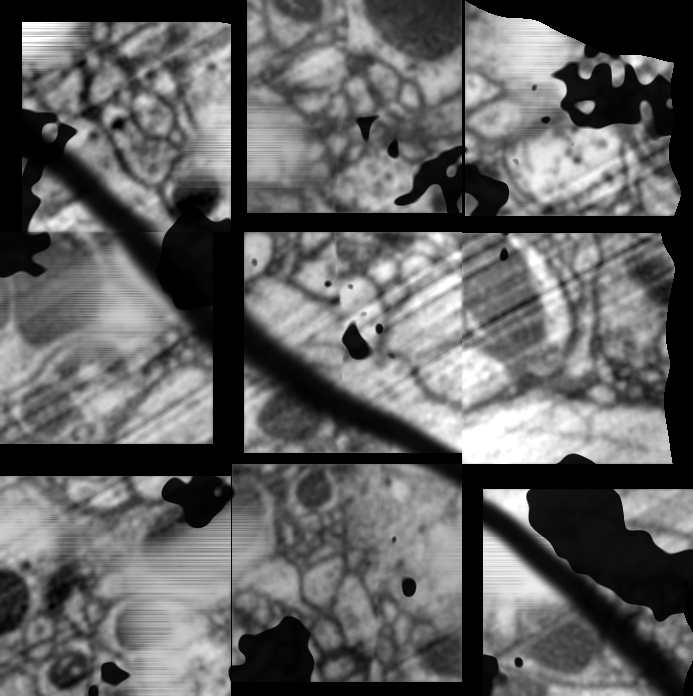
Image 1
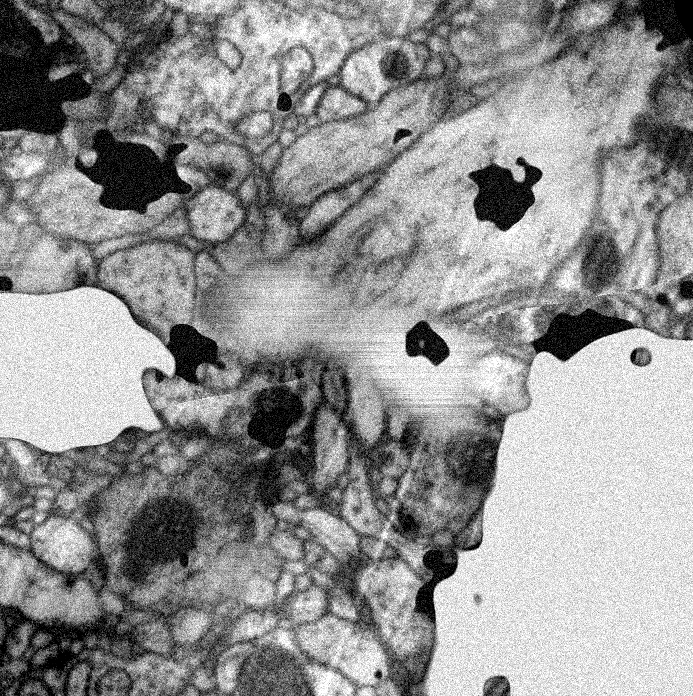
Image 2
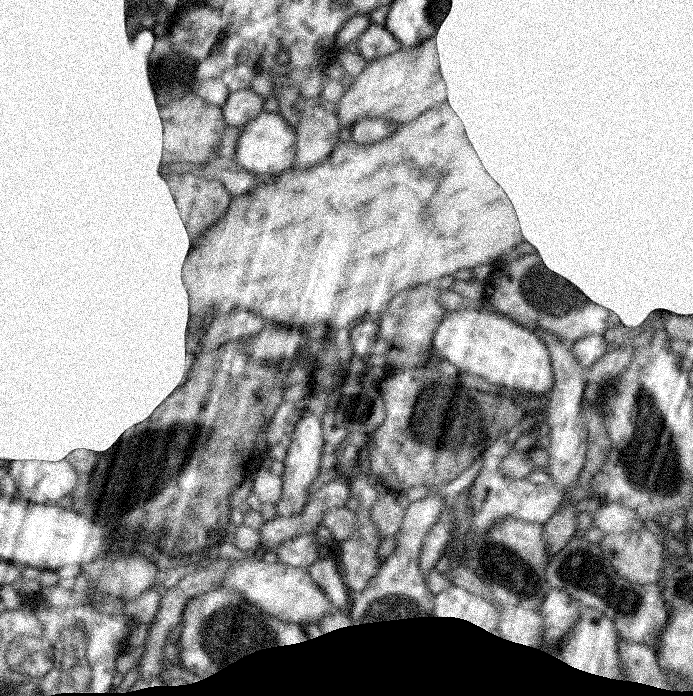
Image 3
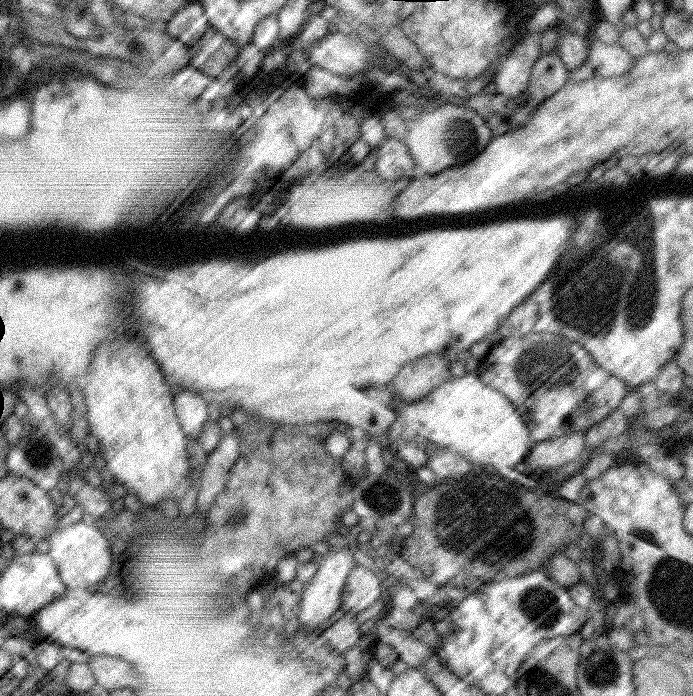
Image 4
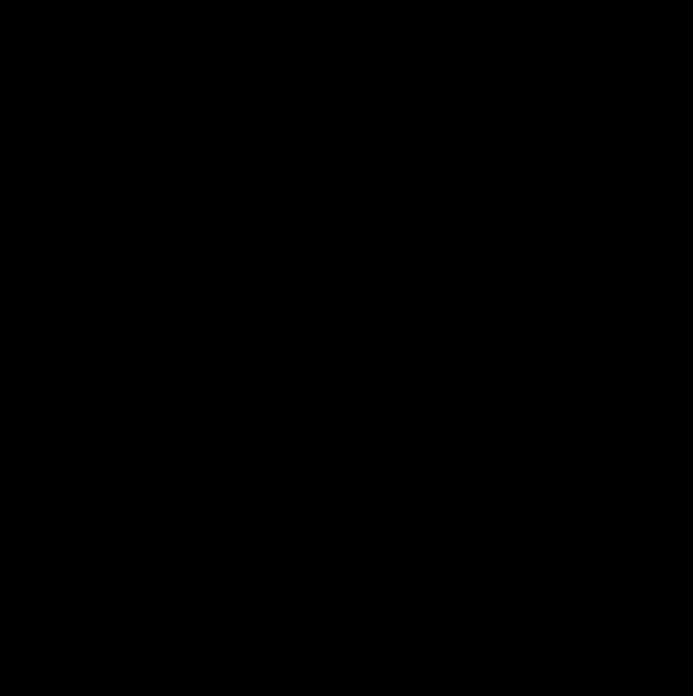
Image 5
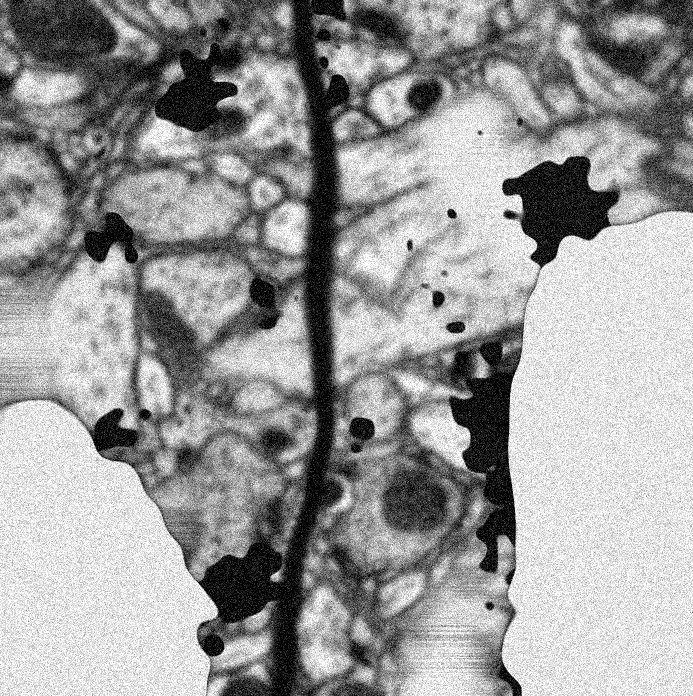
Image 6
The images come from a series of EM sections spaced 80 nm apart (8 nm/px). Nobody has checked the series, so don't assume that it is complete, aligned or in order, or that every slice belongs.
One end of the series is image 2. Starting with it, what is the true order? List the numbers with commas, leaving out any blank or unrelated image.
2, 6, 3, 4, 1

